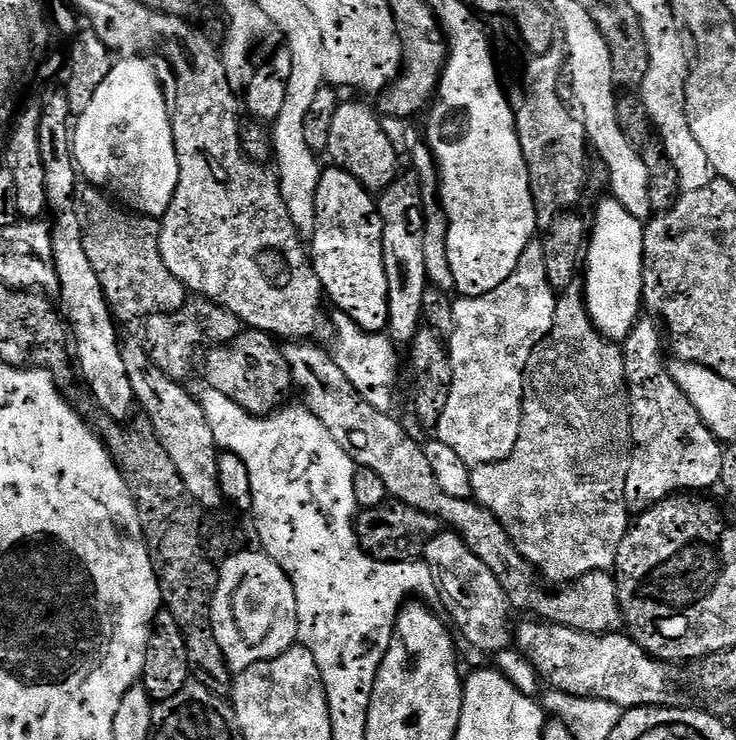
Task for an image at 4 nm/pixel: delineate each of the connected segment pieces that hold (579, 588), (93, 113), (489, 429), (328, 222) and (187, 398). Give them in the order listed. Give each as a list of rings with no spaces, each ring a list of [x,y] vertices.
[[[292,342],[284,348],[284,357],[292,371],[295,391],[297,393],[300,391],[304,395],[303,403],[308,411],[318,418],[318,422],[322,422],[322,426],[326,426],[326,430],[330,430],[334,442],[338,442],[338,446],[342,446],[342,450],[346,450],[346,454],[350,454],[352,461],[361,468],[374,470],[374,474],[378,474],[378,478],[382,478],[382,482],[386,482],[386,490],[393,501],[406,506],[414,506],[414,510],[422,510],[426,514],[430,514],[434,519],[440,521],[441,525],[447,526],[457,536],[461,536],[466,542],[466,546],[470,546],[470,550],[474,554],[478,554],[478,558],[482,558],[482,562],[486,562],[486,566],[490,566],[490,570],[494,570],[494,578],[498,578],[498,582],[502,582],[502,590],[506,590],[508,603],[513,609],[521,608],[522,611],[528,612],[524,614],[535,614],[541,621],[573,628],[579,632],[616,634],[621,631],[620,599],[615,579],[608,572],[594,572],[591,576],[582,577],[571,586],[564,586],[559,590],[548,590],[552,592],[543,592],[540,589],[541,581],[538,579],[536,569],[526,562],[526,558],[512,544],[512,539],[500,525],[499,518],[494,513],[480,507],[475,499],[450,498],[450,494],[446,494],[446,490],[442,490],[442,486],[438,486],[438,478],[434,478],[434,470],[430,470],[430,458],[426,458],[421,441],[416,441],[395,420],[397,418],[395,415],[382,410],[374,410],[374,406],[370,406],[370,402],[362,399],[358,390],[354,390],[354,386],[350,386],[350,378],[346,378],[346,374],[342,374],[342,370],[338,370],[333,353],[329,349],[327,352],[326,349],[320,347],[324,346],[316,342]]]
[[[139,55],[120,58],[113,63],[106,82],[94,90],[90,106],[79,113],[72,132],[72,154],[79,175],[92,187],[103,190],[115,198],[125,209],[141,216],[163,218],[168,212],[178,186],[178,158],[174,150],[172,127],[164,97],[164,85],[160,83],[157,65]]]
[[[533,238],[514,274],[502,286],[490,294],[466,296],[454,303],[454,330],[446,340],[454,366],[454,386],[450,386],[446,414],[434,432],[463,460],[504,460],[518,442],[528,363],[534,349],[550,334],[556,317],[558,296],[548,284],[543,246],[543,239]]]
[[[328,166],[320,173],[316,195],[316,232],[310,237],[312,265],[322,282],[324,295],[336,312],[344,312],[364,332],[383,333],[388,326],[388,287],[386,286],[386,262],[382,254],[382,218],[373,193],[369,192],[346,170]]]
[[[125,343],[122,348],[126,374],[130,374],[130,386],[134,386],[137,405],[142,409],[148,423],[152,425],[158,442],[162,442],[162,450],[170,454],[170,462],[174,462],[174,470],[178,470],[186,490],[194,497],[196,503],[204,510],[219,509],[216,507],[225,503],[218,482],[220,457],[214,430],[210,430],[210,422],[206,422],[206,414],[202,410],[200,401],[184,389],[183,383],[162,374],[162,370],[154,366],[147,351],[139,343],[137,344]]]

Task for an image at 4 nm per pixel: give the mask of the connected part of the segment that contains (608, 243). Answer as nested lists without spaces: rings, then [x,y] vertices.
[[[604,198],[599,201],[599,204],[600,206],[596,210],[596,225],[591,225],[590,239],[586,244],[586,267],[582,272],[582,286],[584,282],[582,295],[585,302],[588,303],[588,313],[597,330],[610,341],[623,342],[636,328],[636,323],[642,319],[642,309],[644,308],[644,224],[638,218],[634,218],[634,214],[630,214],[630,210],[626,210],[626,206],[622,206],[617,200]]]

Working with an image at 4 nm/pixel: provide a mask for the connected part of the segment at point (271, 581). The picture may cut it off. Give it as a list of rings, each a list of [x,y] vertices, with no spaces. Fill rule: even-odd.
[[[241,550],[218,568],[216,593],[212,599],[212,629],[218,646],[222,646],[222,654],[226,658],[233,673],[245,672],[258,662],[266,662],[270,658],[278,658],[286,650],[290,650],[298,640],[298,602],[294,598],[294,586],[290,578],[271,560],[263,550],[248,552]]]

